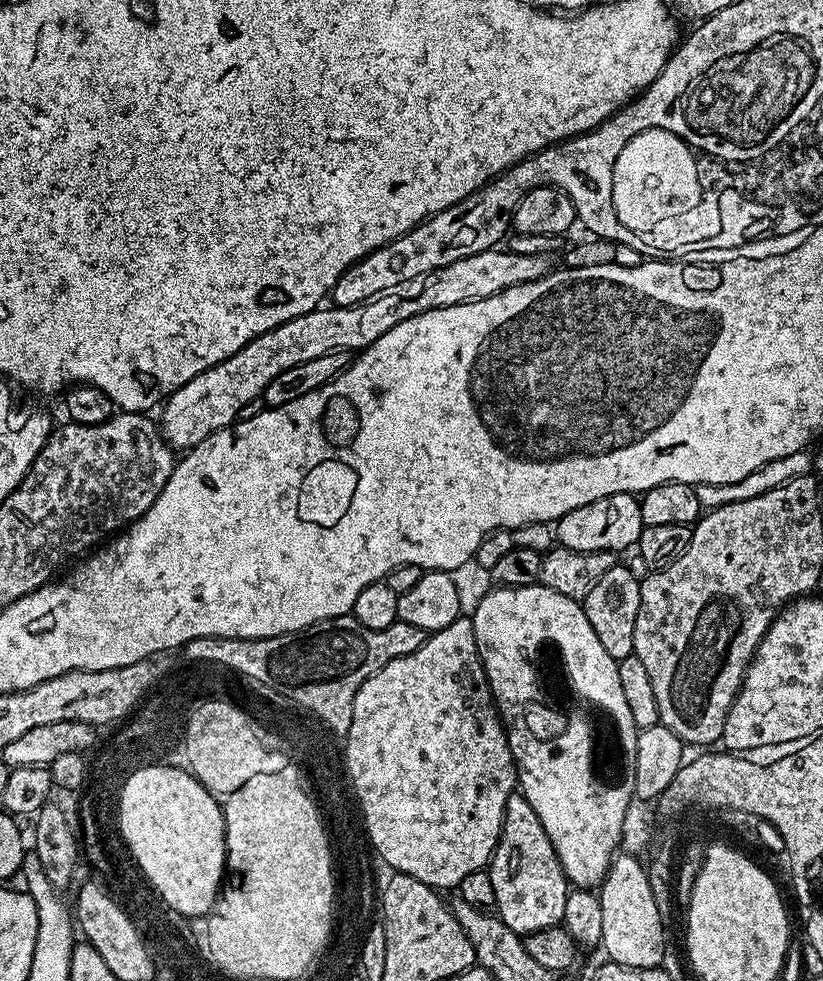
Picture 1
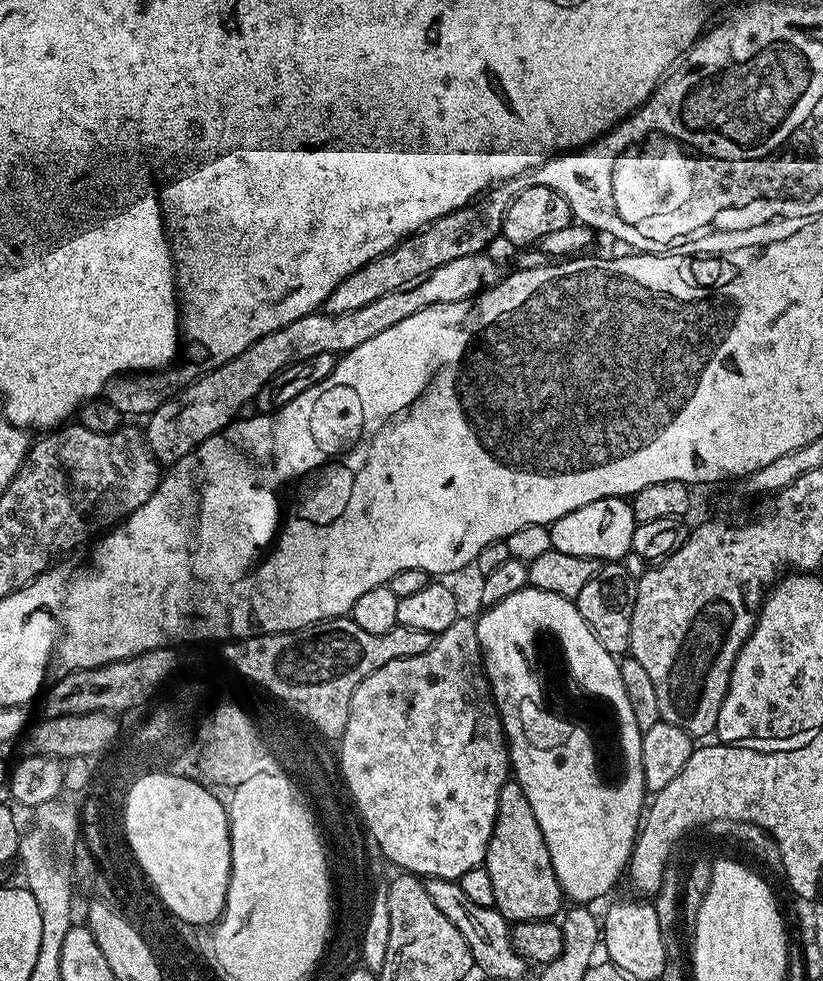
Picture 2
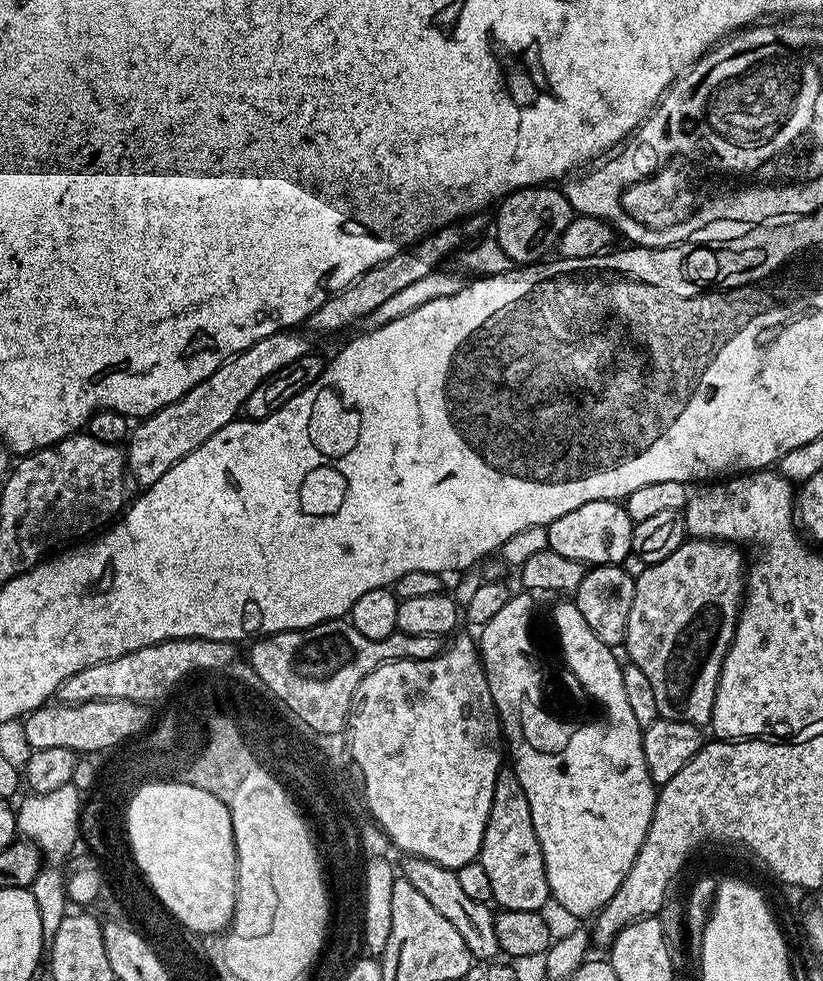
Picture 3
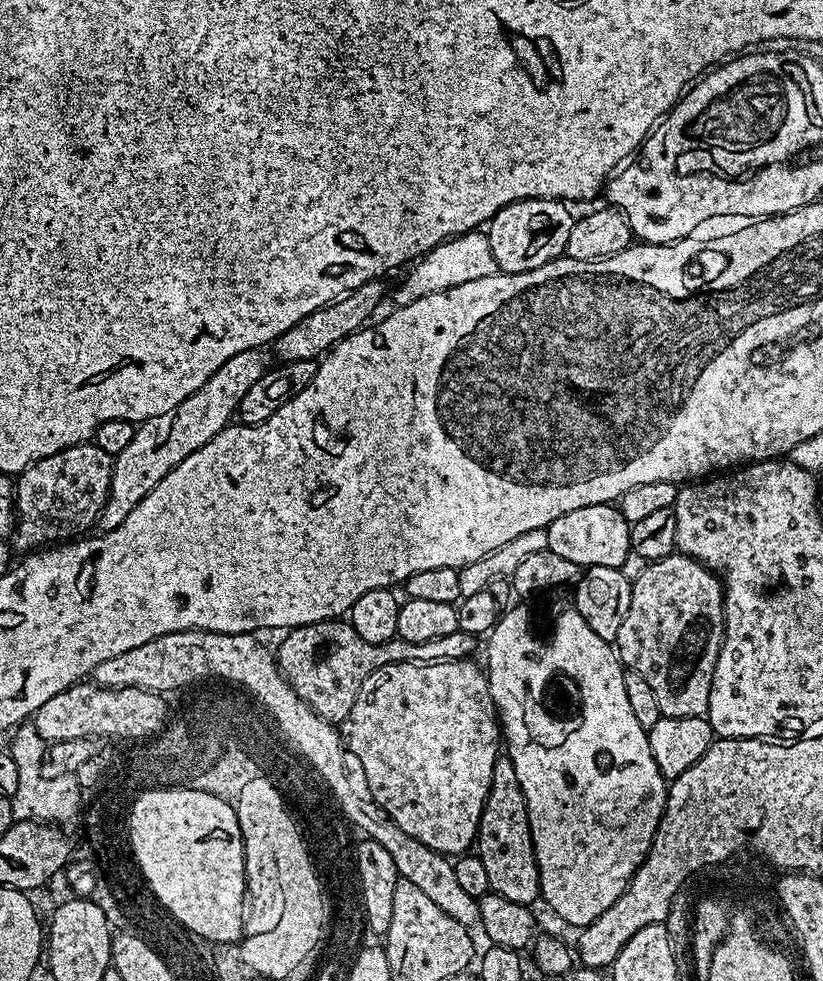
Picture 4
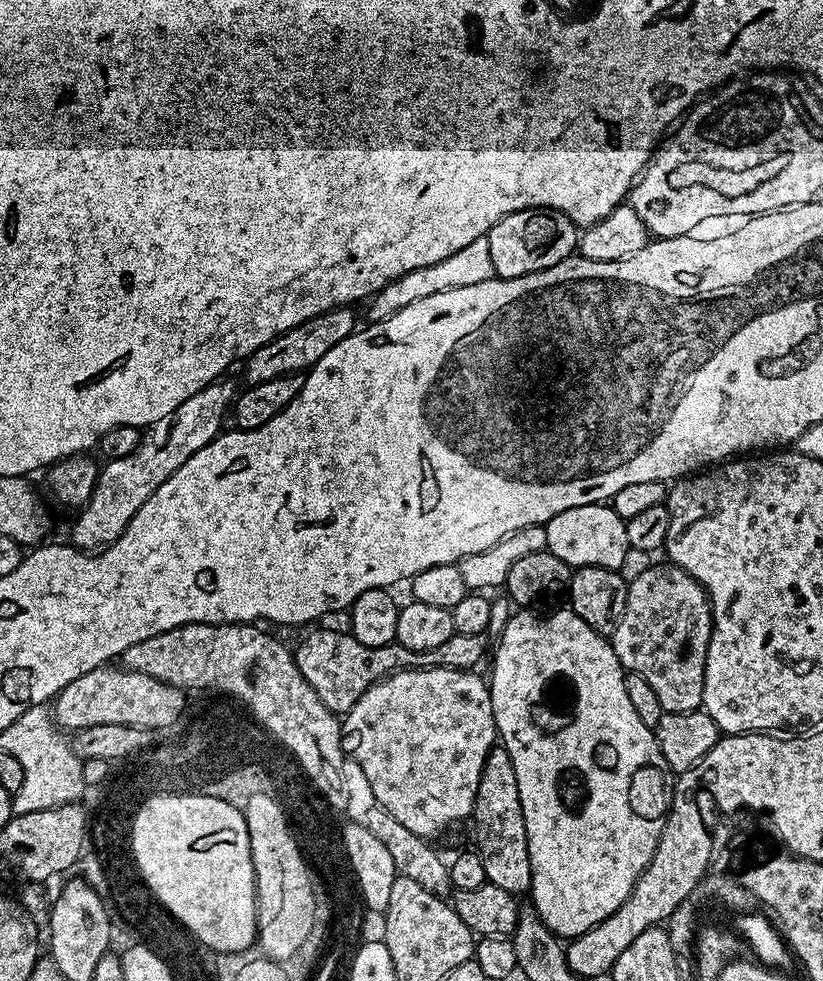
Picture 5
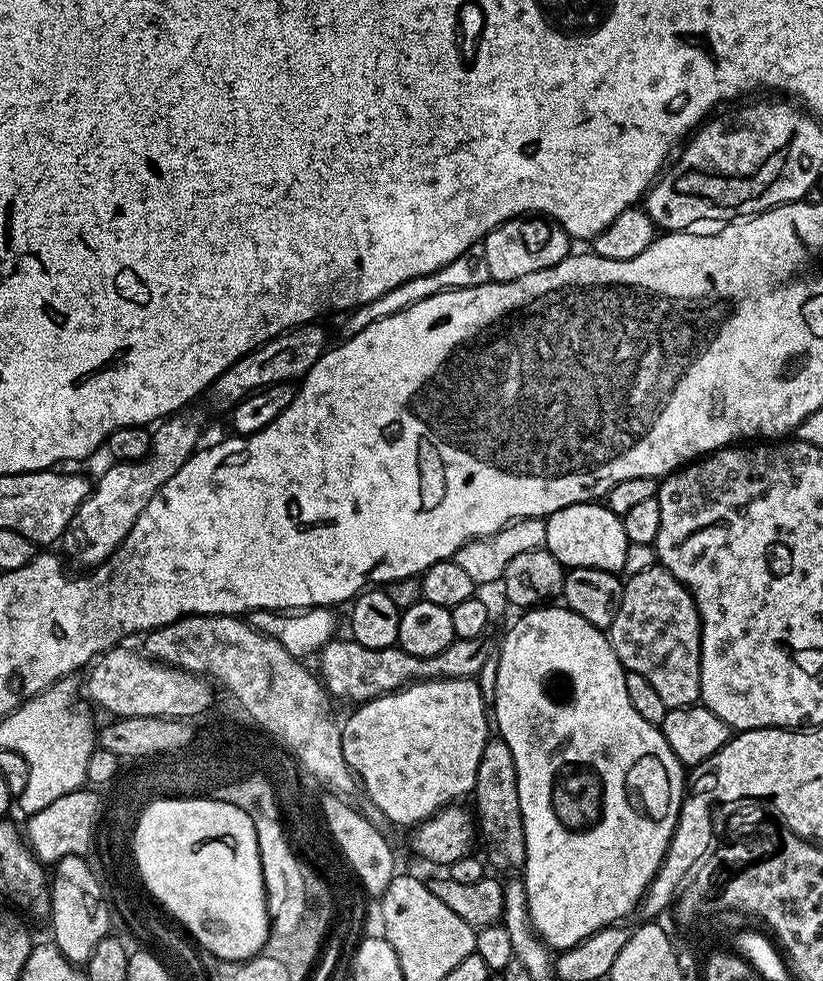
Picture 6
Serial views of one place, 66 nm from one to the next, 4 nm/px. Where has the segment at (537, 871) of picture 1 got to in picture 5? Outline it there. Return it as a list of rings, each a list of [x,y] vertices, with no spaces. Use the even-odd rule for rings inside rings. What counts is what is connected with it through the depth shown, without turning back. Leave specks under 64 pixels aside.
[[[493,746],[490,754],[486,754],[470,820],[476,823],[474,851],[482,858],[488,883],[513,894],[527,893],[532,886],[532,871],[526,818],[522,814],[522,798],[518,794],[518,774],[514,774],[514,762],[510,762],[510,754],[502,746]]]

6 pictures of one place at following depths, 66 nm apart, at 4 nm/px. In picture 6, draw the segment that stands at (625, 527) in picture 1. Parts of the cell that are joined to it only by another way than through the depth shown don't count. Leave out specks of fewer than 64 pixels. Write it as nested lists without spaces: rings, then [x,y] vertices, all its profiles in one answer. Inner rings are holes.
[[[573,502],[544,520],[546,542],[544,547],[565,569],[597,568],[617,574],[623,573],[630,545],[626,538],[624,521],[600,502]]]

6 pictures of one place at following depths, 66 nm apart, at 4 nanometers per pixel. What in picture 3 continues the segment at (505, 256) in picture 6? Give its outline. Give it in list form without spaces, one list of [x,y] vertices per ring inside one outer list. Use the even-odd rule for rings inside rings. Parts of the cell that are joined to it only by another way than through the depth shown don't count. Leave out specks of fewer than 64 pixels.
[[[556,186],[519,188],[499,201],[498,208],[500,213],[496,216],[494,238],[506,252],[506,258],[510,258],[516,266],[541,263],[549,255],[547,252],[557,247],[574,217],[570,202]]]

